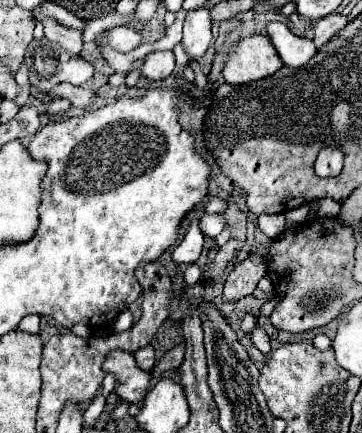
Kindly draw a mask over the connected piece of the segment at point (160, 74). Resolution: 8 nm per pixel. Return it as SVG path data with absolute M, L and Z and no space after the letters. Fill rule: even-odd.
M158 50L150 52L142 66L142 76L150 80L164 80L174 70L174 52L172 50Z

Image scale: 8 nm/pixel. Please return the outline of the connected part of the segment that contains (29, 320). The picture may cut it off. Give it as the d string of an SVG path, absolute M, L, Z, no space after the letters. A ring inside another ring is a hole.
M36 315L24 317L20 321L18 329L30 334L39 334L41 332L40 317Z

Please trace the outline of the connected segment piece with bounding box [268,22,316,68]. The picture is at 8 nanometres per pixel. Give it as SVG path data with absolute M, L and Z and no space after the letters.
M270 22L268 36L270 36L272 44L278 50L278 56L282 58L282 62L286 66L298 68L298 66L306 64L316 54L316 46L312 40L292 34L286 28L286 24L282 24L282 22Z

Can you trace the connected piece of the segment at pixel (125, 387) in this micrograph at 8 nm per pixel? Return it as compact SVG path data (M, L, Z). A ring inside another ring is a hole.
M124 350L108 352L102 368L104 368L104 372L112 372L118 376L114 392L120 398L124 398L136 406L140 406L144 402L144 396L148 394L148 388L150 388L152 374L144 372L136 364L136 360L130 352L124 352Z

